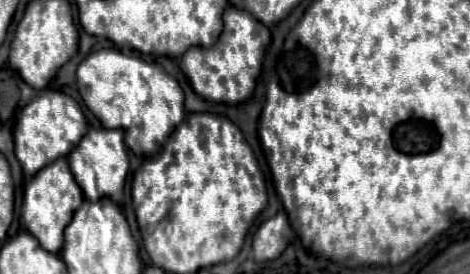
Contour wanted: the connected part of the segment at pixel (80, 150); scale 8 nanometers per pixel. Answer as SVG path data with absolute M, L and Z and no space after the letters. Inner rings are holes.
M107 128L89 130L67 160L87 200L97 202L99 198L111 198L113 202L121 202L125 178L129 172L129 158L121 130L107 130Z

